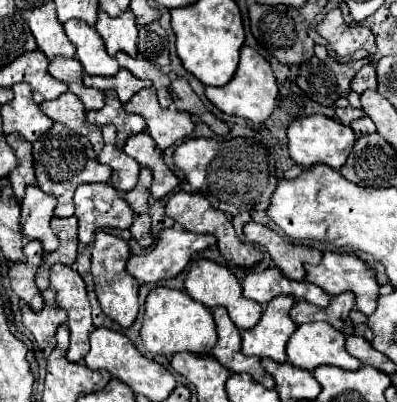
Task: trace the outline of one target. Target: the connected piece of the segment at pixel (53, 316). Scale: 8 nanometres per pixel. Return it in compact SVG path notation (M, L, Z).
M52 289L44 291L44 303L46 303L46 307L38 313L34 313L30 307L24 307L22 323L34 335L40 349L54 349L54 345L56 345L54 333L60 325L64 325L64 323L60 323L60 317L64 317L64 311L56 309Z

